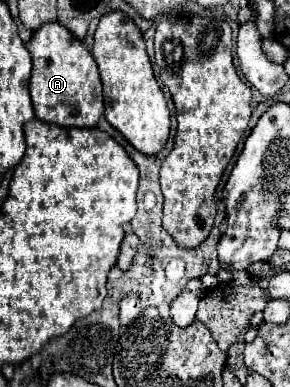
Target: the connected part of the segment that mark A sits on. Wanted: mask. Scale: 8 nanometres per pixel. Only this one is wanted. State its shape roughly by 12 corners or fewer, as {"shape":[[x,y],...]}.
{"shape":[[59,22],[35,30],[29,90],[35,116],[95,128],[97,64]]}

